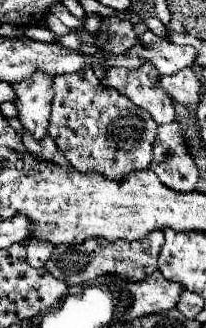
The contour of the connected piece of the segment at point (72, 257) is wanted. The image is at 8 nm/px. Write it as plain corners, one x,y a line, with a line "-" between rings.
151,231
147,239
141,239
135,243
123,243
123,241
107,243
103,239
87,239
79,245
57,245
53,249
51,259
45,263
45,269
57,279
61,275
69,285
81,285
85,281
91,281
103,275
115,275
129,281
141,281
157,269
157,257
159,257
161,245
163,245
161,231

